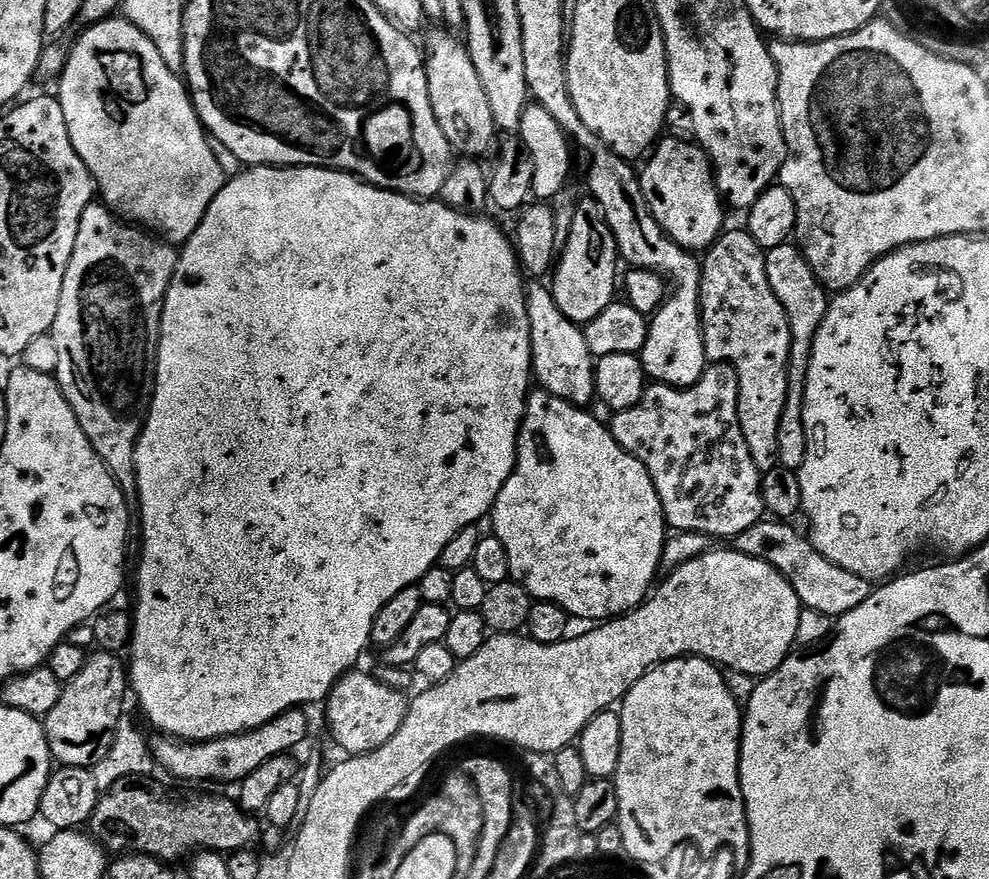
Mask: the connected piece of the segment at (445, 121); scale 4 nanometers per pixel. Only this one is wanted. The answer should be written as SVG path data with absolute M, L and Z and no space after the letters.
M444 32L434 33L428 40L428 48L426 44L424 69L428 75L434 118L438 118L442 134L446 134L457 153L464 152L460 154L468 158L484 158L488 151L493 151L498 140L498 129L490 114L490 102L486 102L486 90L482 90L482 81L478 78L478 70L474 70L465 41Z

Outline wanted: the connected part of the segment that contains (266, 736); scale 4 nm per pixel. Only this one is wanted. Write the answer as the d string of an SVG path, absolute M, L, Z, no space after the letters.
M300 710L283 712L268 724L238 736L223 736L217 740L189 742L175 738L156 738L151 741L152 757L161 769L165 768L180 780L213 780L216 784L235 785L245 780L262 762L270 758L295 753L296 747L308 736L308 720Z

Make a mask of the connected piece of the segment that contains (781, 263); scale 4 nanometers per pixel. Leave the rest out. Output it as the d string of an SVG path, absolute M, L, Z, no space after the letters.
M795 243L779 244L766 252L766 278L770 282L770 290L782 302L782 310L786 310L786 318L790 322L790 362L788 363L788 389L786 390L786 406L782 410L782 422L778 422L778 458L779 467L789 468L791 472L799 472L802 462L806 462L806 422L802 422L802 406L806 394L806 378L810 370L810 358L814 346L814 334L818 334L818 326L822 326L822 318L826 318L830 303L829 293L818 282L814 270L806 262L803 252Z

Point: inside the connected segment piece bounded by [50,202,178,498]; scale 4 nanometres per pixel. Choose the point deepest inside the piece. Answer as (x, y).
(108, 328)

